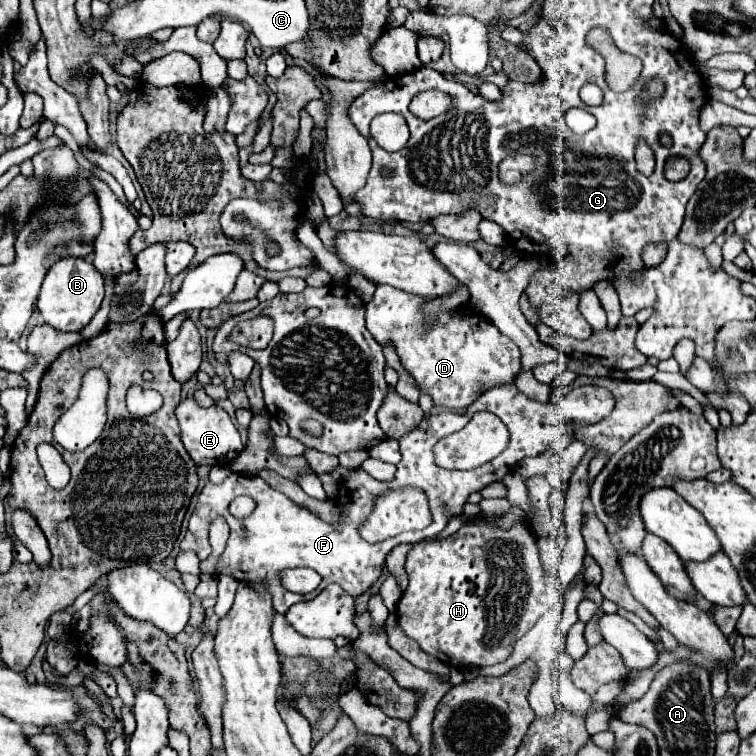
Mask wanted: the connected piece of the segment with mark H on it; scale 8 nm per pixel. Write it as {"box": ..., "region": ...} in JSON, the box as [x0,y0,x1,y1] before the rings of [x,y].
{"box":[398,524,550,666],"region":[[[466,524],[442,542],[420,542],[406,556],[408,590],[398,602],[398,622],[424,652],[452,666],[492,666],[504,662],[514,642],[522,638],[536,620],[548,612],[546,592],[550,574],[540,562],[540,548],[528,526],[516,524],[508,530],[490,524]]]}

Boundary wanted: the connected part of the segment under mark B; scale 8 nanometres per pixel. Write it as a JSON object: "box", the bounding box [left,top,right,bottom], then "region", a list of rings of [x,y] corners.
{"box":[38,258,104,332],"region":[[[60,258],[54,262],[42,282],[42,290],[38,296],[38,310],[46,324],[60,332],[80,332],[92,316],[100,310],[104,300],[104,278],[84,258]]]}

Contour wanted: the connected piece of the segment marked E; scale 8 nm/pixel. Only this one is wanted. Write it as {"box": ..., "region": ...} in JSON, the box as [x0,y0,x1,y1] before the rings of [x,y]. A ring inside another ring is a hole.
{"box":[178,398,244,466],"region":[[[186,398],[178,404],[178,426],[180,426],[180,436],[184,442],[184,448],[188,450],[190,458],[194,460],[196,466],[224,466],[230,464],[234,458],[238,458],[244,450],[244,442],[232,424],[228,412],[220,406],[210,406],[210,408],[200,408],[192,398]]]}

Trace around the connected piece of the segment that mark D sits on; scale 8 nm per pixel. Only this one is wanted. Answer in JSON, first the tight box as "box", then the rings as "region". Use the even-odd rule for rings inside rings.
{"box":[366,284,520,408],"region":[[[378,284],[372,300],[366,304],[366,328],[376,342],[394,348],[402,366],[432,396],[434,406],[468,408],[482,388],[488,390],[504,382],[514,382],[520,370],[518,346],[472,308],[438,312],[434,320],[428,320],[424,306],[432,300]]]}

